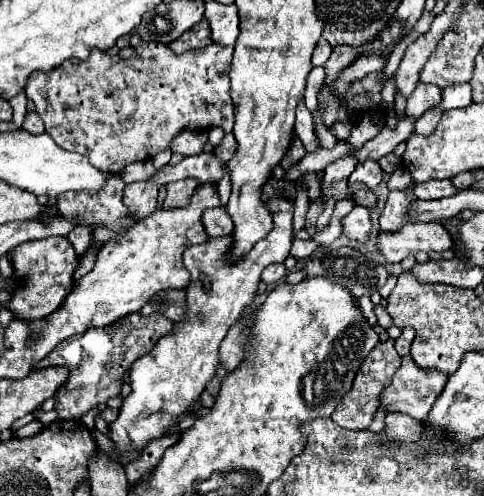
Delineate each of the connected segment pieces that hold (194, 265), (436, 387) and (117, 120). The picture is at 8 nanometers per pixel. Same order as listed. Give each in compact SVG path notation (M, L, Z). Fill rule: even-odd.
M275 192L269 202L267 208L273 216L273 230L259 240L241 260L231 260L231 248L233 248L233 236L219 236L219 238L209 238L203 244L195 244L189 246L189 250L185 250L183 254L183 266L189 270L191 274L191 282L185 288L187 294L187 310L183 320L175 322L173 330L169 334L165 334L149 354L137 358L131 366L131 388L133 392L123 400L123 406L119 408L119 416L113 424L109 424L109 438L115 442L119 452L129 452L129 450L143 450L147 446L149 440L153 438L161 438L165 436L167 428L171 428L175 424L175 418L181 416L193 402L197 402L199 394L203 392L205 384L215 376L215 370L219 366L219 344L225 338L227 330L237 322L241 310L253 302L255 294L257 294L257 284L261 280L261 272L265 270L265 266L273 264L273 262L283 262L289 256L291 250L291 240L293 240L293 202L283 194L283 192ZM199 274L203 274L209 284L199 282Z
M403 356L391 384L381 394L387 412L405 412L415 420L425 420L447 382L439 370L419 368L411 356Z
M141 42L139 46L135 46L133 56L125 58L125 60L123 58L111 58L107 52L93 50L93 54L89 54L87 60L69 58L69 62L63 62L61 66L57 66L57 70L51 70L49 74L45 74L45 72L33 72L29 76L27 86L25 86L25 94L27 94L27 98L31 98L35 102L35 110L39 112L41 120L45 122L45 132L51 134L51 138L57 142L57 146L61 146L63 150L69 150L69 152L83 154L101 172L119 172L123 166L127 166L131 162L149 160L157 152L167 150L171 146L173 138L177 134L181 134L183 130L211 130L215 126L223 128L225 132L233 130L233 102L231 102L231 96L229 96L229 76L227 76L229 68L231 68L231 56L233 56L233 46L219 46L219 44L211 44L211 46L203 48L203 52L191 50L191 52L175 54L163 42Z

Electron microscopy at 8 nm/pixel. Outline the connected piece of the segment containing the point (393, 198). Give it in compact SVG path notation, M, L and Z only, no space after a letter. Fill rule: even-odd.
M391 190L389 196L387 196L385 210L383 210L383 214L379 216L381 230L397 230L397 228L401 228L401 224L407 224L405 206L409 206L411 200L413 200L413 198L407 196L405 192L401 192L401 190Z

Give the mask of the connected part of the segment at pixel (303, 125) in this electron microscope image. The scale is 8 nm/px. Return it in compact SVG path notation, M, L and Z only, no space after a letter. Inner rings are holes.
M303 100L297 104L297 112L295 114L297 114L297 120L295 120L295 132L297 132L297 136L305 144L307 152L317 150L319 146L313 146L313 116L307 110L307 106L305 106Z

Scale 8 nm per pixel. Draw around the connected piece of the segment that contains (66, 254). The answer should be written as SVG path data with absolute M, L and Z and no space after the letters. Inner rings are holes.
M65 236L25 242L15 248L11 258L15 274L25 278L25 290L11 296L11 312L21 320L41 320L49 316L57 306L61 306L73 286L73 274L79 266L79 256L75 254L73 244Z

